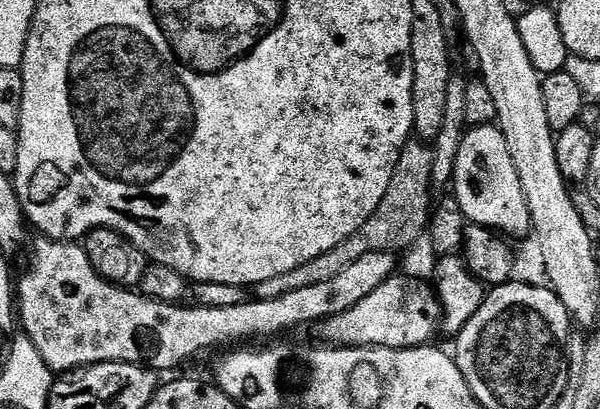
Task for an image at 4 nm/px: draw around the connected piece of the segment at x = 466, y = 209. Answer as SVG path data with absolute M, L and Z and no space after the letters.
M477 126L474 130L466 129L463 137L455 147L457 159L453 162L453 190L458 206L466 219L472 225L486 226L494 232L502 235L530 233L529 209L527 200L523 196L523 188L519 184L519 172L515 172L515 164L511 160L511 152L507 148L507 140L503 136L500 126Z

